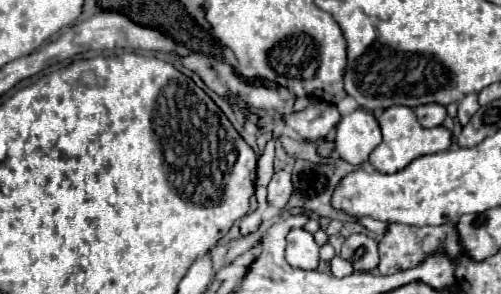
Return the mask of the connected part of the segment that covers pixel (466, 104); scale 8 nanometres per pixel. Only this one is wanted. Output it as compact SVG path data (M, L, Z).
M470 93L468 97L464 97L460 103L458 103L458 121L462 125L466 125L470 121L470 117L480 109L478 105L478 95L476 93Z

